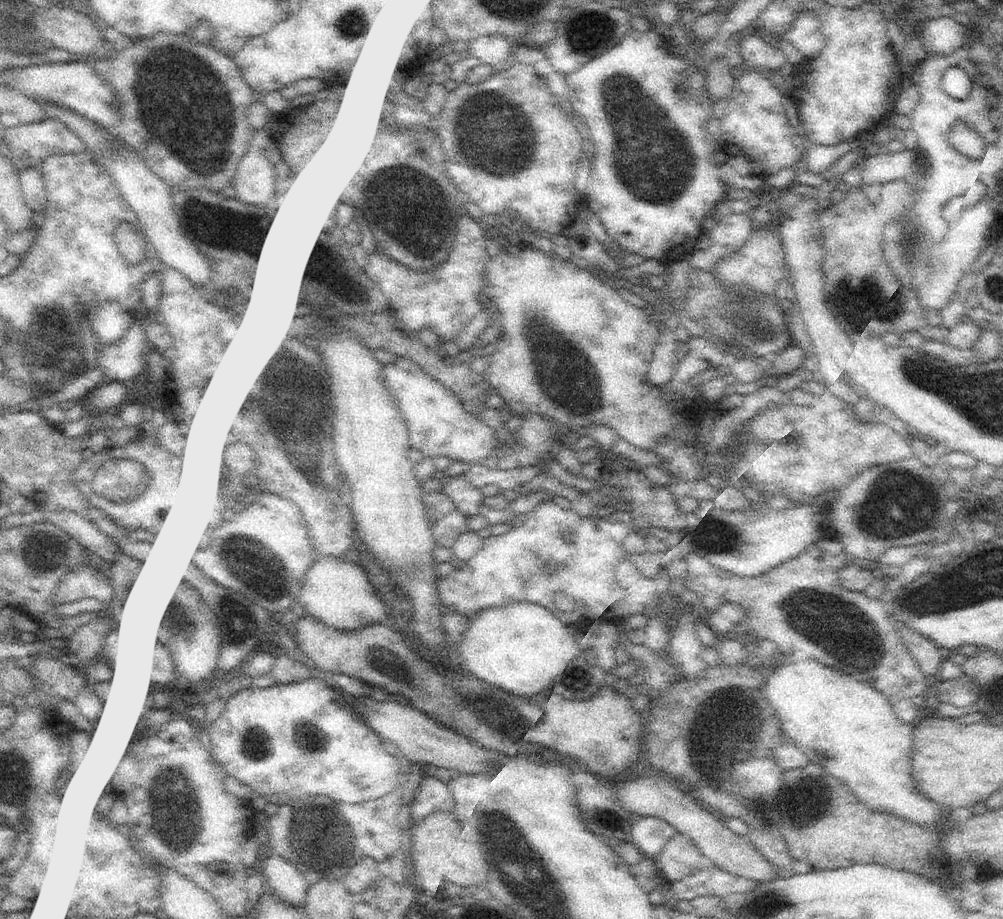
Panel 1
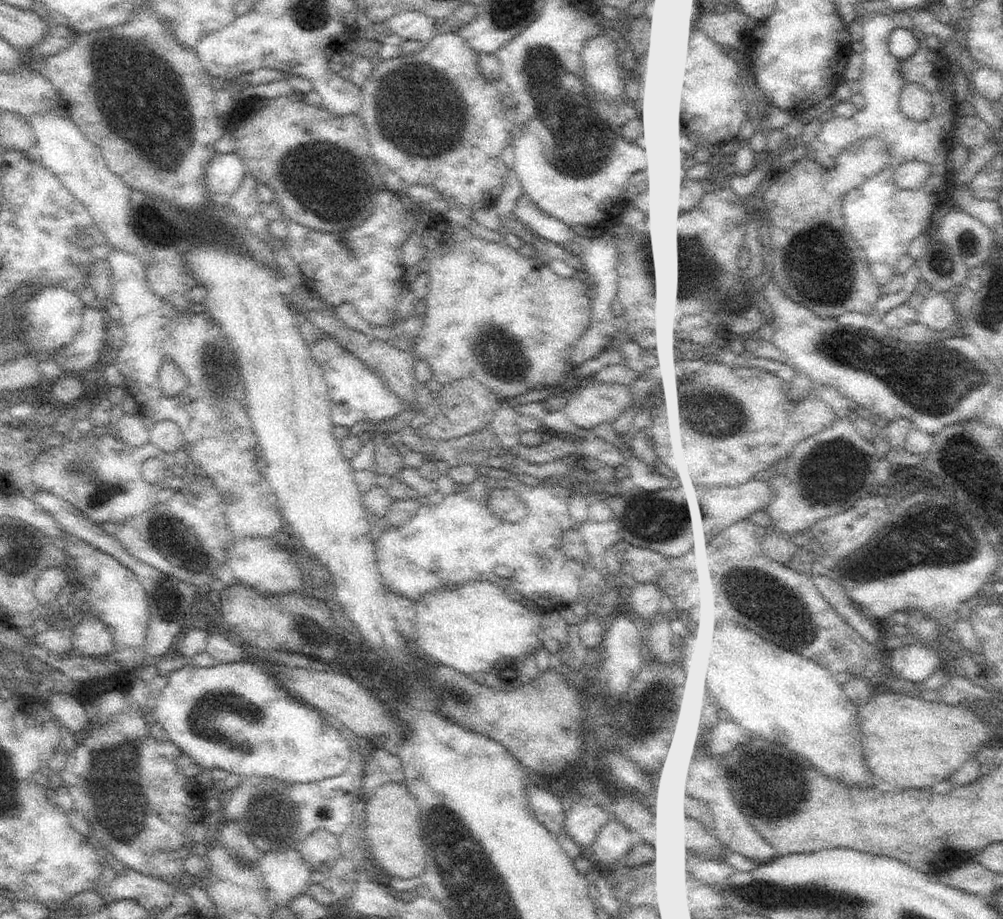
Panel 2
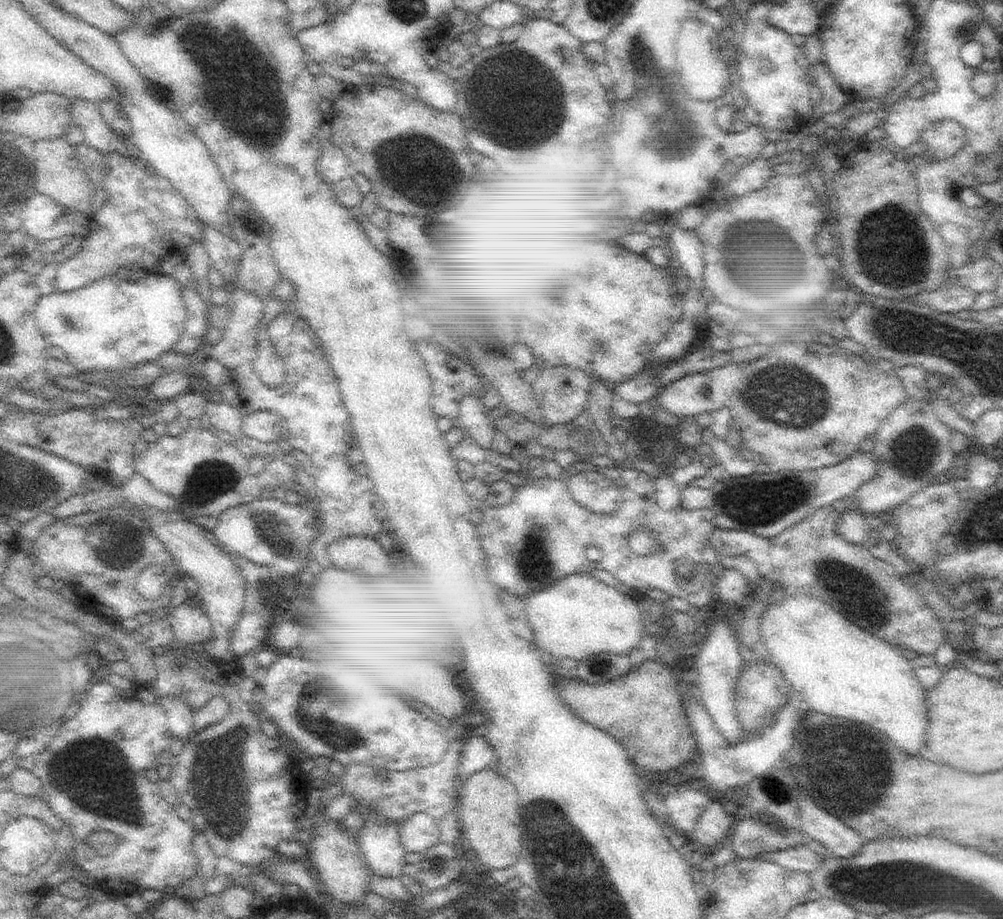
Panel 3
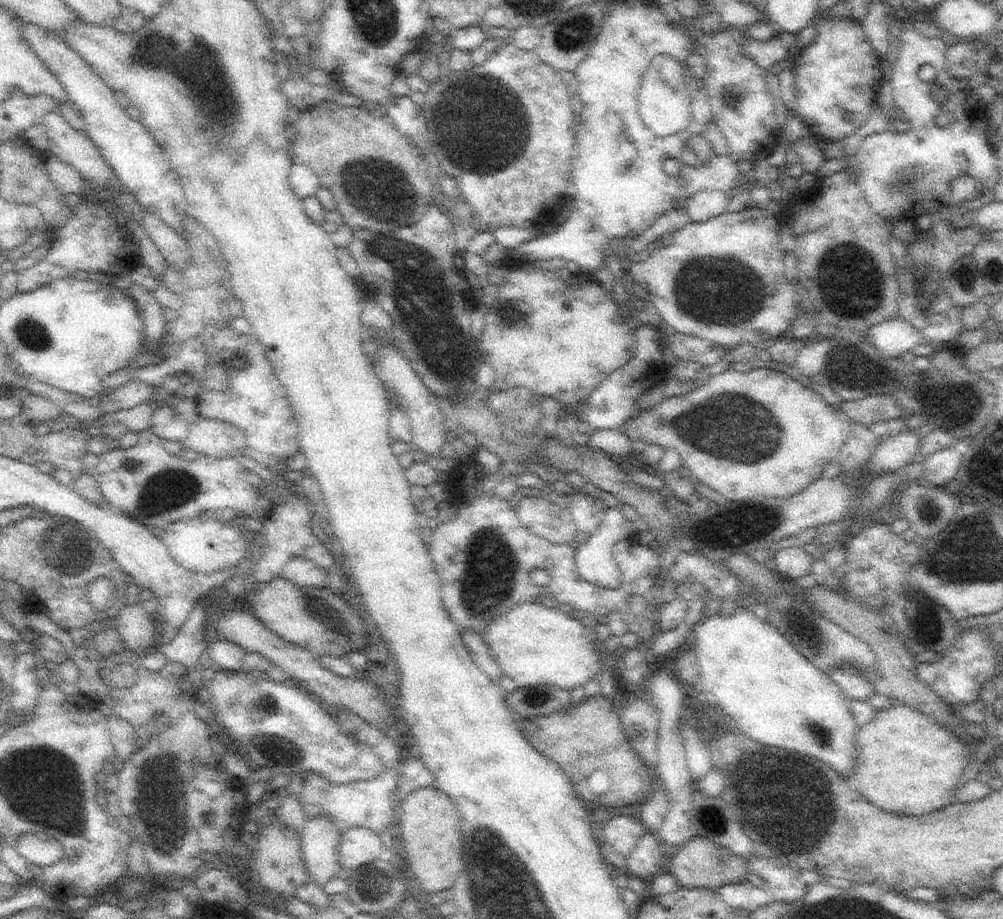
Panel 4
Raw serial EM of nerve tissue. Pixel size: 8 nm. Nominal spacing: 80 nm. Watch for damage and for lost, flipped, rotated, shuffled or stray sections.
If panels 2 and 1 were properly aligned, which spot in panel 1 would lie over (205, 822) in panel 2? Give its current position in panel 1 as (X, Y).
(254, 841)

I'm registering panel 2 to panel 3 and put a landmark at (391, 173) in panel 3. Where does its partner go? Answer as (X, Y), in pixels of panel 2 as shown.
(292, 183)

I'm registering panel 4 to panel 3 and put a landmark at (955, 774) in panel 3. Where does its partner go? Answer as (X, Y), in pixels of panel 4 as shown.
(896, 813)

